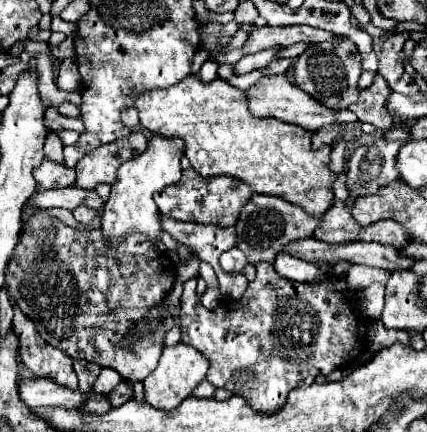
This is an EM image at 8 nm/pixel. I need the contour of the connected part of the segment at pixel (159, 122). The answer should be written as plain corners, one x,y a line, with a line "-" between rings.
195,75
185,77
181,83
167,87
167,89
153,89
145,95
139,95
135,101
141,117
141,125
151,133
165,135
165,137
179,137
185,141
185,155
191,161
193,169
203,177
213,175
235,175
243,183
251,185
253,193
275,195
293,205
299,205
305,213
319,217
333,205
333,181
337,179
335,173
329,169
329,153
331,147
325,145
319,151
313,151
311,137
313,131
303,127
283,123
277,119
257,119
251,115
247,107
247,93
231,87
223,79
215,79
211,83
201,83

